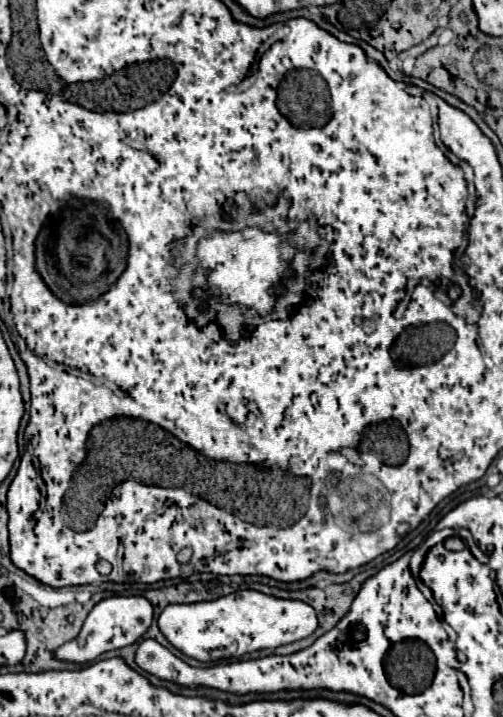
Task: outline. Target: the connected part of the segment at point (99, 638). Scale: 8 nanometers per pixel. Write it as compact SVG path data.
M109 597L109 599L103 599L89 613L81 633L73 641L57 648L54 656L65 663L79 663L79 665L91 663L101 653L121 649L121 647L127 647L127 645L133 645L135 641L139 641L139 637L143 637L143 633L149 629L151 621L153 621L153 607L145 597Z

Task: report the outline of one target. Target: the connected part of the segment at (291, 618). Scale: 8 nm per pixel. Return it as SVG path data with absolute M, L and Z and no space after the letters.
M237 591L215 601L167 605L158 617L166 639L183 654L209 663L221 657L241 657L259 649L275 649L309 637L317 629L313 607L303 601L275 599L259 591Z

